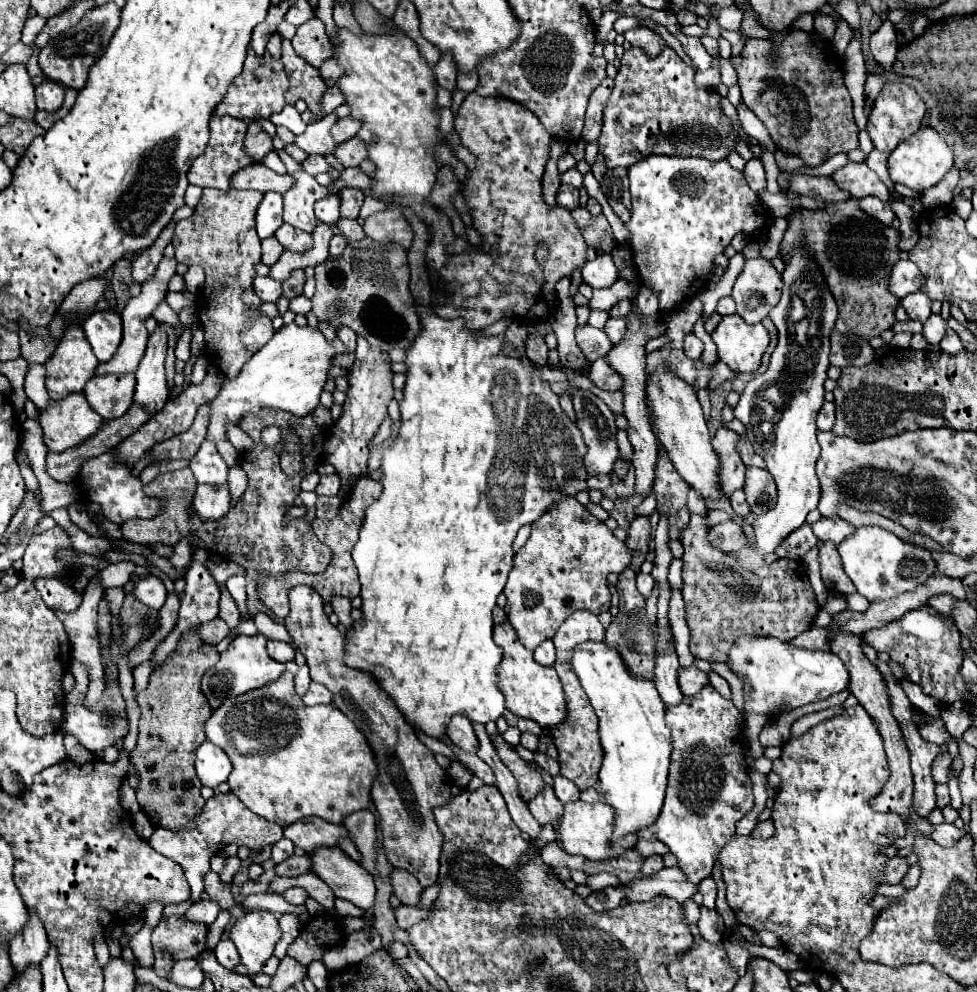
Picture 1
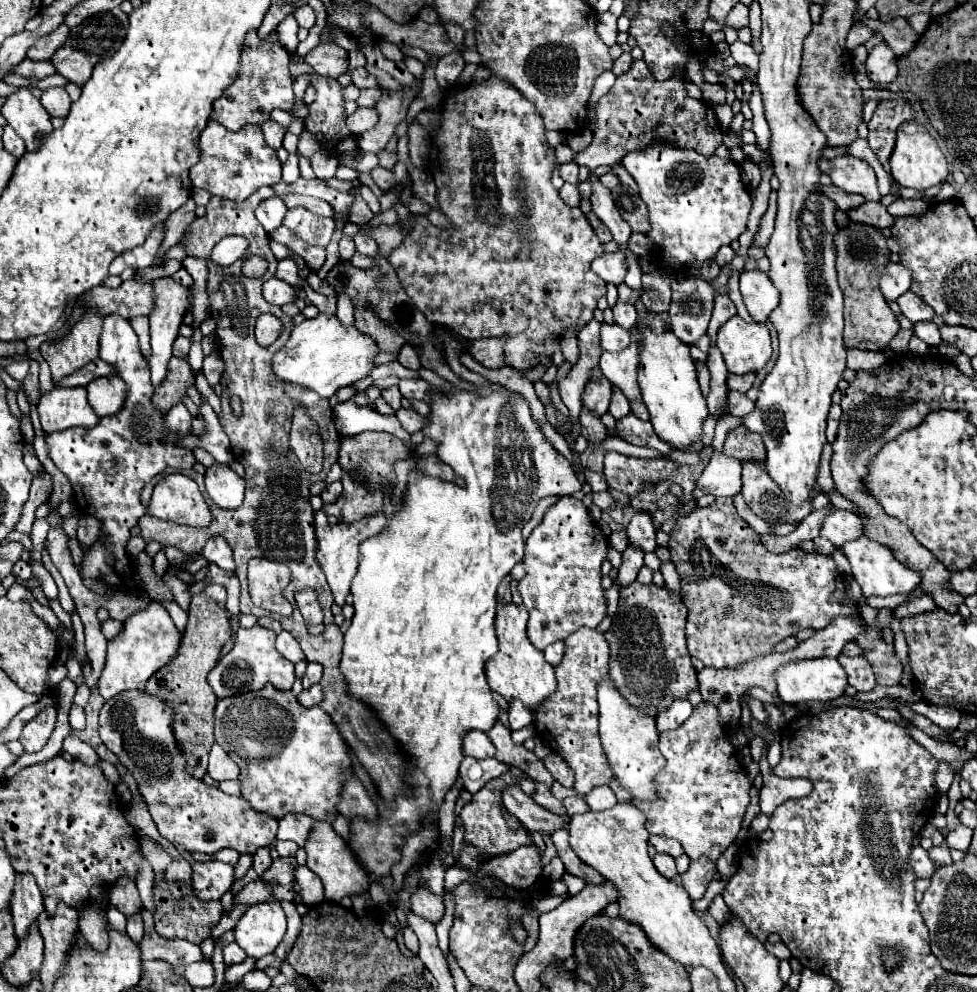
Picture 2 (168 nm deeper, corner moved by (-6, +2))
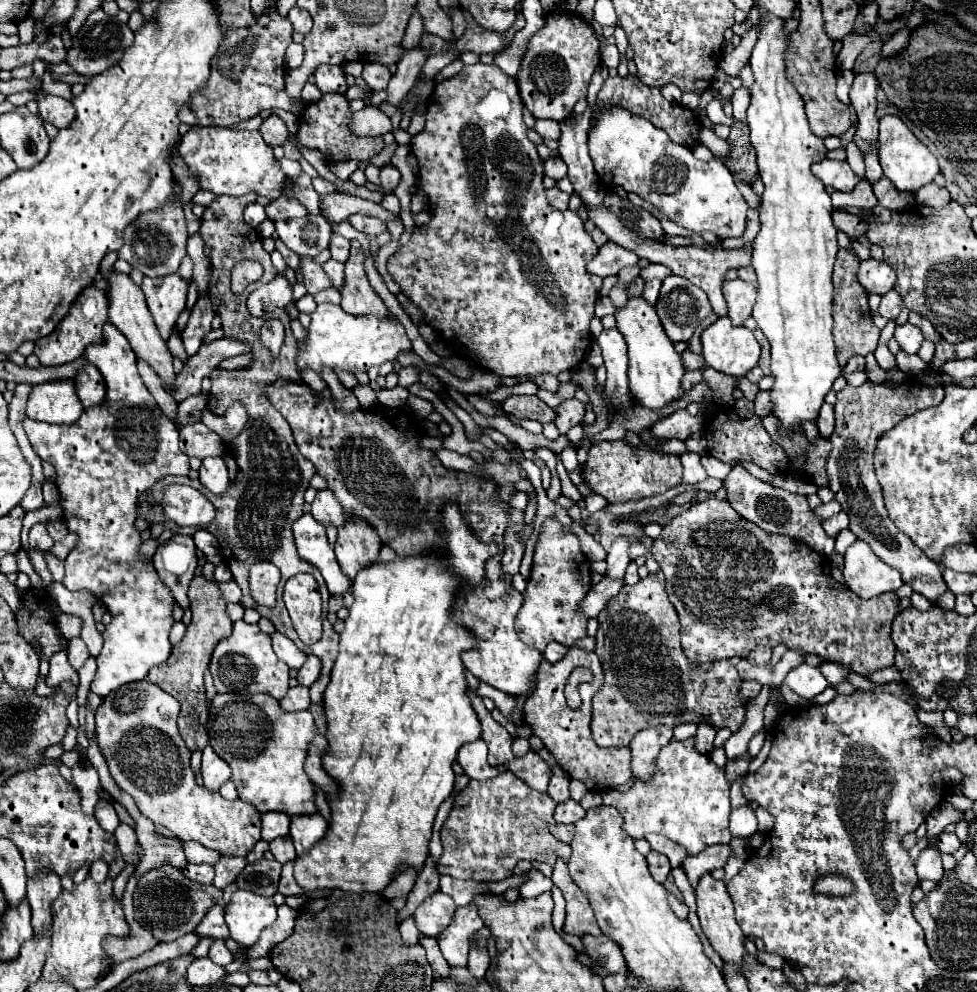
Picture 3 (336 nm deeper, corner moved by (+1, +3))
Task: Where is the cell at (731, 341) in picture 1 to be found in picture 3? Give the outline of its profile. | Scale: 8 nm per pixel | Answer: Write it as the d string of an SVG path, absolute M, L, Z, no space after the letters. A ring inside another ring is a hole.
M728 316L706 328L700 340L706 364L722 374L744 376L758 364L760 344L756 336L744 326L732 326Z

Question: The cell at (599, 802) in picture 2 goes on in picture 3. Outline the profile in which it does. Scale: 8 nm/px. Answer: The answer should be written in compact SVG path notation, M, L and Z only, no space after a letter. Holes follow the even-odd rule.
M588 790L588 792L584 794L584 798L580 800L580 804L582 804L584 810L590 810L590 808L596 808L596 806L602 806L602 796L600 796L598 792L594 792L594 790Z

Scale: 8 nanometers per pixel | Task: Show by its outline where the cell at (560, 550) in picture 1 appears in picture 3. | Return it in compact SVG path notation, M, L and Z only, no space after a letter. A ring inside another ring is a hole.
M554 516L546 518L542 522L542 532L534 548L534 562L528 586L522 592L522 608L516 616L516 632L526 646L542 652L552 640L564 646L572 646L576 640L586 638L588 618L578 604L588 594L592 580L588 578L590 570L580 566L586 566L586 556L580 548L578 536L566 532Z

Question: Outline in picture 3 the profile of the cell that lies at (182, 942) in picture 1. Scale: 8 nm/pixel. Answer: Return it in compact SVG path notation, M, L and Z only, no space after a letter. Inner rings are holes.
M162 866L144 874L138 880L134 892L134 908L138 922L142 922L142 926L148 926L160 942L172 942L188 932L194 932L214 904L216 896L212 896L206 886L190 882L178 868L172 866Z

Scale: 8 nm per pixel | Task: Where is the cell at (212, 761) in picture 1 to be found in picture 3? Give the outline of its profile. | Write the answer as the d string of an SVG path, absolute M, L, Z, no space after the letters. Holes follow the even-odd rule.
M206 746L202 752L202 778L208 790L218 790L230 780L230 766L212 750L212 746Z

